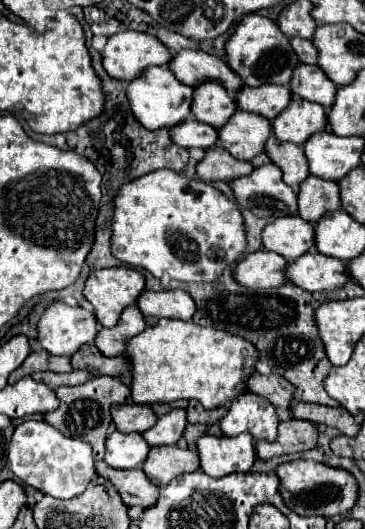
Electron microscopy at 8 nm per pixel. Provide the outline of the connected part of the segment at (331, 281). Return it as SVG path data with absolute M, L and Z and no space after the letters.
M310 251L306 255L300 255L300 259L288 261L286 279L314 293L314 291L340 289L348 281L348 273L342 261Z

